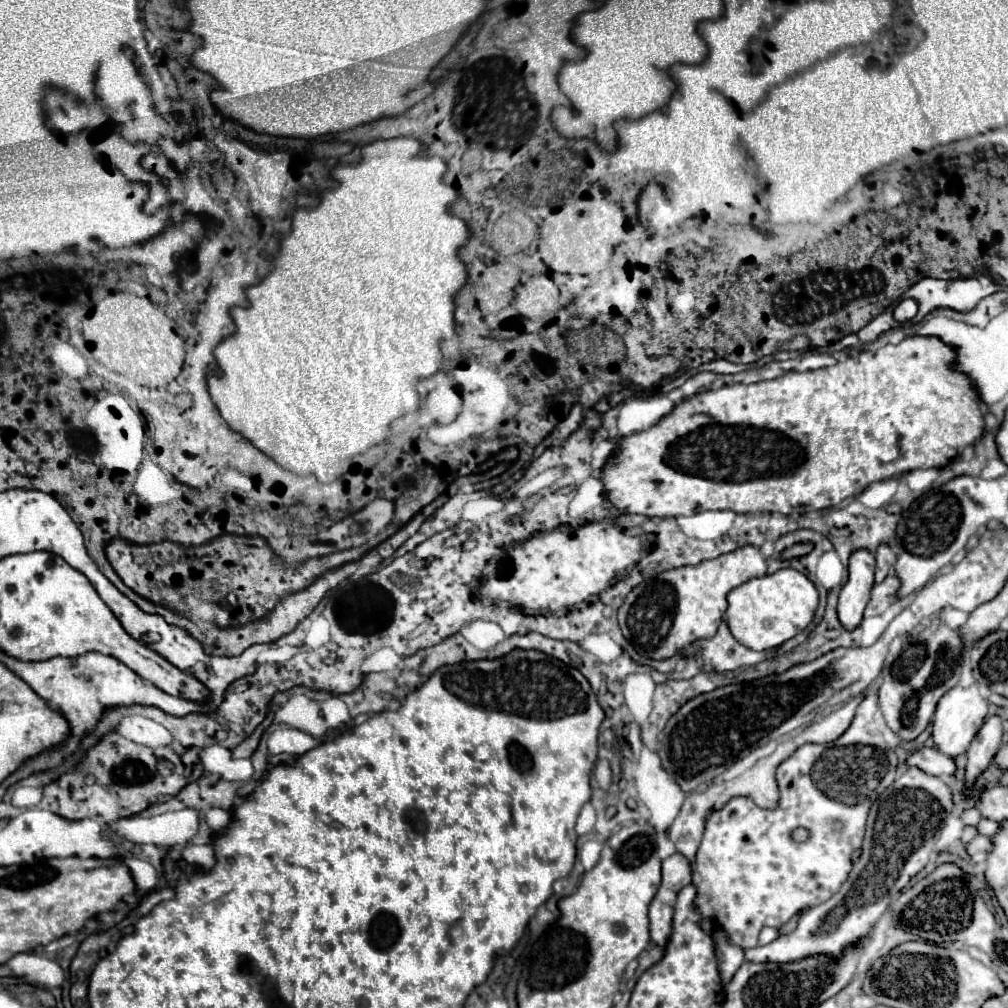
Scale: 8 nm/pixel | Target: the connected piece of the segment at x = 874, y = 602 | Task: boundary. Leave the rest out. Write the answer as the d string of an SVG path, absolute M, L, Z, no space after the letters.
M887 575L881 583L875 583L873 589L871 589L871 597L869 597L869 603L865 607L865 617L871 617L871 615L881 615L889 605L893 605L897 599L895 599L895 593L899 589L899 581L895 575Z

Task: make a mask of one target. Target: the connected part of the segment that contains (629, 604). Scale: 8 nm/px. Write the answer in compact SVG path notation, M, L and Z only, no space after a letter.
M743 545L717 559L701 561L699 565L685 565L663 571L631 589L619 607L619 625L623 635L633 643L639 655L649 659L667 659L697 639L713 637L717 625L725 617L727 593L741 583L763 577L767 573L767 559L759 547Z

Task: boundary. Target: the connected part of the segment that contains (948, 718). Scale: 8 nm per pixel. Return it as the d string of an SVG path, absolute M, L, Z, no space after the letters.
M971 685L971 687L953 687L949 689L937 703L937 709L933 713L933 741L935 741L935 747L945 753L947 757L957 757L957 755L963 755L973 737L977 735L977 729L981 729L983 721L987 717L987 701L981 697L977 685Z

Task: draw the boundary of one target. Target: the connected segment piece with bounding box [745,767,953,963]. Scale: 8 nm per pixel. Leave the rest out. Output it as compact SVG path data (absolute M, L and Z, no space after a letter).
M909 767L871 805L861 855L841 889L829 901L805 911L791 933L779 935L769 945L745 949L745 959L753 963L793 963L811 955L827 955L831 959L843 957L845 947L857 945L859 939L867 937L875 927L877 917L863 917L863 909L883 899L899 877L915 877L929 863L933 847L925 847L925 841L933 839L951 809L951 787L941 777Z

